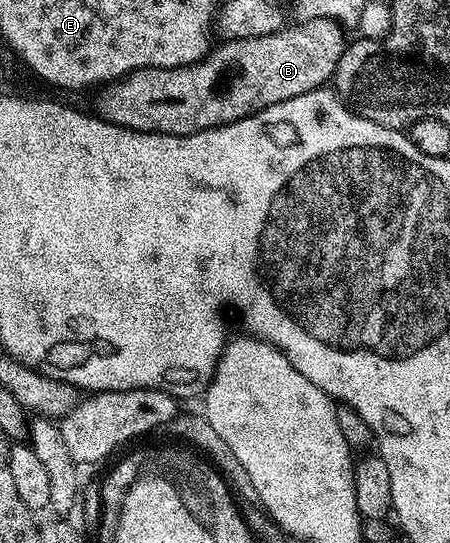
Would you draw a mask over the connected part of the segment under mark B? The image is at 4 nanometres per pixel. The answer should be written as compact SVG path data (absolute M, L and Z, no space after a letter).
M307 20L295 23L295 25L295 28L287 27L276 34L268 34L260 38L227 40L219 43L219 48L218 45L213 47L206 53L203 59L198 60L195 64L185 64L179 68L141 68L135 72L130 72L127 76L123 76L122 79L105 85L104 90L99 91L102 93L98 96L97 115L108 124L119 124L122 128L131 128L134 132L158 132L161 136L191 136L209 128L223 128L225 124L243 120L246 116L255 116L255 114L264 111L268 106L276 106L280 102L288 102L300 94L308 94L312 90L323 87L333 77L348 40L347 37L342 37L342 32L344 32L343 25L336 20Z

